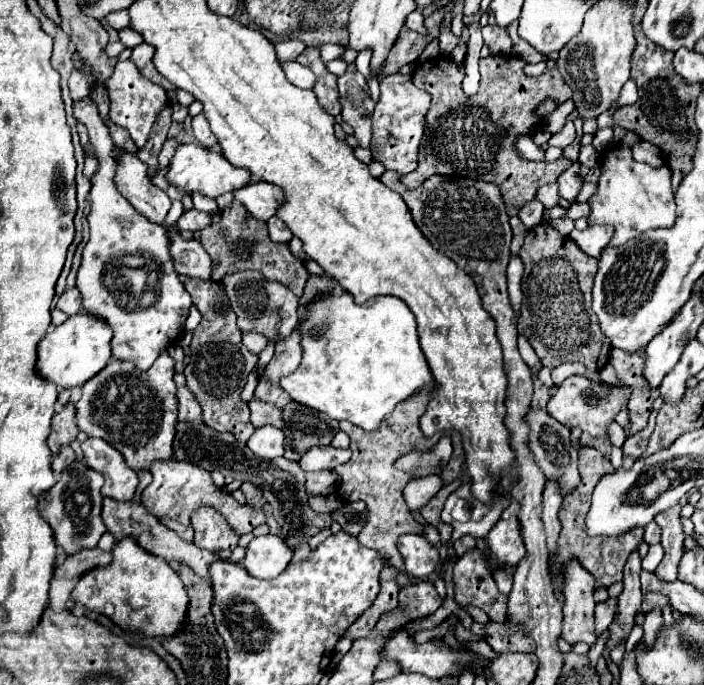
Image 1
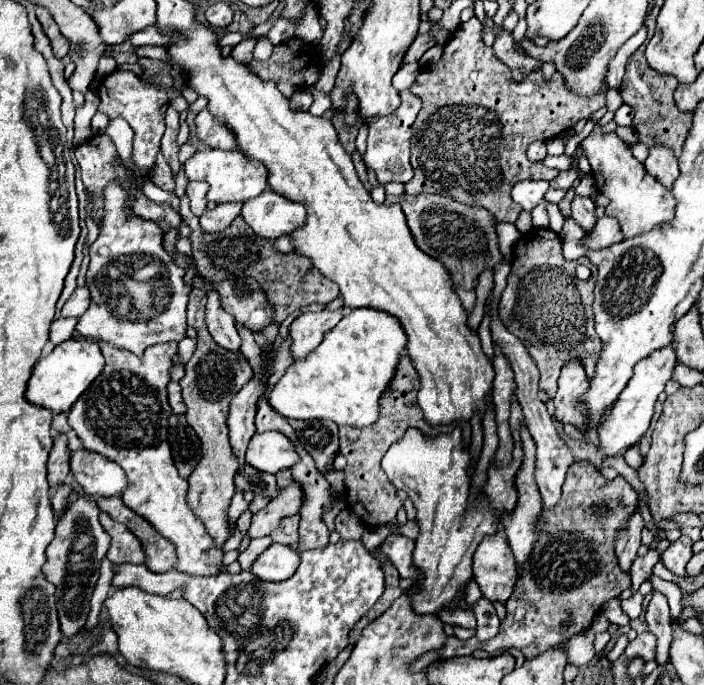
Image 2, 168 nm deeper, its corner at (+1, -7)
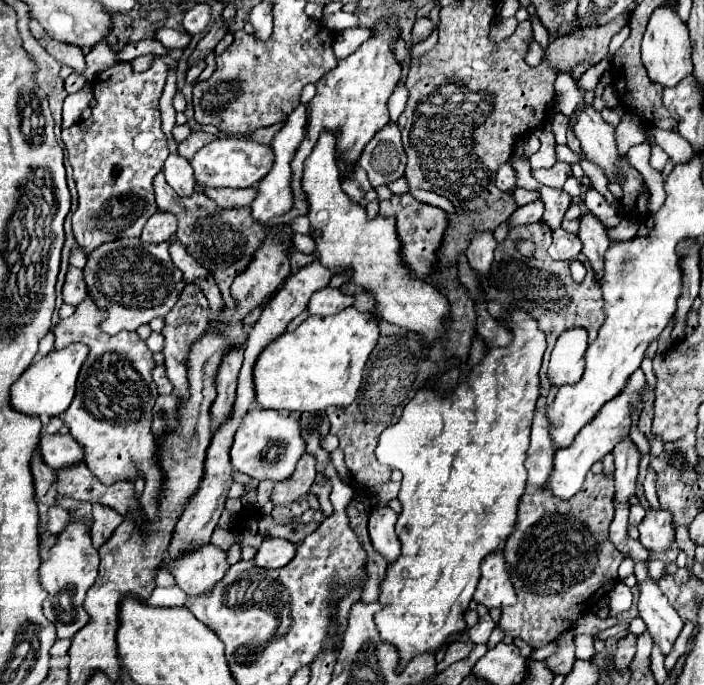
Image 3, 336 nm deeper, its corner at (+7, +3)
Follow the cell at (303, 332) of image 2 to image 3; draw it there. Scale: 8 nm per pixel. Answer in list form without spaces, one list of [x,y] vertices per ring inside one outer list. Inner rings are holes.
[[[325,286],[325,288],[317,290],[317,292],[311,296],[309,312],[311,312],[311,314],[317,314],[317,316],[329,316],[329,314],[341,312],[343,308],[347,308],[347,306],[351,306],[351,304],[353,304],[353,296],[343,294],[339,288]]]

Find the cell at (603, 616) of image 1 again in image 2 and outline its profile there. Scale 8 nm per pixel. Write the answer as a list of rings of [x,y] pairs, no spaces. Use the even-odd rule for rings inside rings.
[[[637,592],[637,594],[631,596],[629,600],[623,600],[623,602],[621,602],[621,608],[623,608],[623,612],[633,620],[633,618],[637,618],[637,616],[641,614],[641,602],[643,602],[643,596]]]

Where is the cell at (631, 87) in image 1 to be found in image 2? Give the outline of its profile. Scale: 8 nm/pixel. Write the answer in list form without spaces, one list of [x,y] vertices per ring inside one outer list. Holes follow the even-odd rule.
[[[623,104],[617,112],[615,112],[615,122],[619,124],[619,126],[631,126],[631,120],[633,120],[633,106],[629,106],[629,104]]]

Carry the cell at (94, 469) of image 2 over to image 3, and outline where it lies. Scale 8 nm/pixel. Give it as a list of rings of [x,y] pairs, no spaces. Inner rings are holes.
[[[41,434],[39,450],[43,462],[53,468],[61,470],[65,466],[73,466],[75,462],[83,460],[81,446],[71,438],[71,434]]]

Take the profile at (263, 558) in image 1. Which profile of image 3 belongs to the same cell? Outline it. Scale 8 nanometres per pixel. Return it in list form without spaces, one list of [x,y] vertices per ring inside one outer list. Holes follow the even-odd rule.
[[[267,538],[255,556],[255,564],[261,568],[287,566],[293,560],[295,550],[297,550],[297,546],[291,542],[285,542],[279,538]]]

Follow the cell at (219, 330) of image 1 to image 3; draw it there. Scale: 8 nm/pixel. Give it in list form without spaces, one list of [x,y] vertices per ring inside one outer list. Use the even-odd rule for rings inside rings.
[[[187,284],[185,290],[181,292],[181,298],[177,300],[177,304],[173,306],[173,310],[165,316],[165,328],[161,330],[163,338],[165,338],[165,368],[167,368],[167,378],[173,382],[175,392],[179,394],[179,398],[185,398],[185,350],[189,350],[189,346],[201,338],[201,334],[205,332],[205,316],[211,316],[211,308],[209,302],[205,300],[205,294],[201,294],[197,284]]]

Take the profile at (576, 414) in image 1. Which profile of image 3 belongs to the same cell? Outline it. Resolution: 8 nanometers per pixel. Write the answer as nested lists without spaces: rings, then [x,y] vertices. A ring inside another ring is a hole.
[[[579,326],[567,328],[551,352],[549,360],[549,380],[555,386],[579,382],[585,368],[587,350],[587,330]]]

